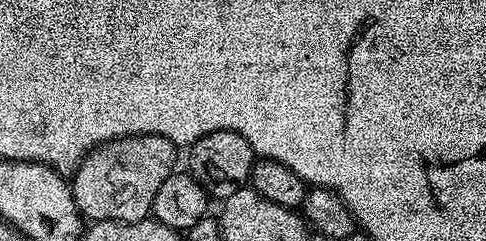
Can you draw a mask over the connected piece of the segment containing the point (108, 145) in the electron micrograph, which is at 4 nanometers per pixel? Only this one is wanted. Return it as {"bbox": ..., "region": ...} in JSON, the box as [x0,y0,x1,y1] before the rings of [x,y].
{"bbox":[70,136,177,222],"region":[[[119,136],[117,140],[108,140],[93,148],[76,166],[74,175],[70,180],[73,200],[81,217],[85,221],[117,220],[118,222],[138,222],[149,219],[154,194],[166,182],[166,178],[177,171],[176,164],[177,145],[171,144],[161,136]]]}

